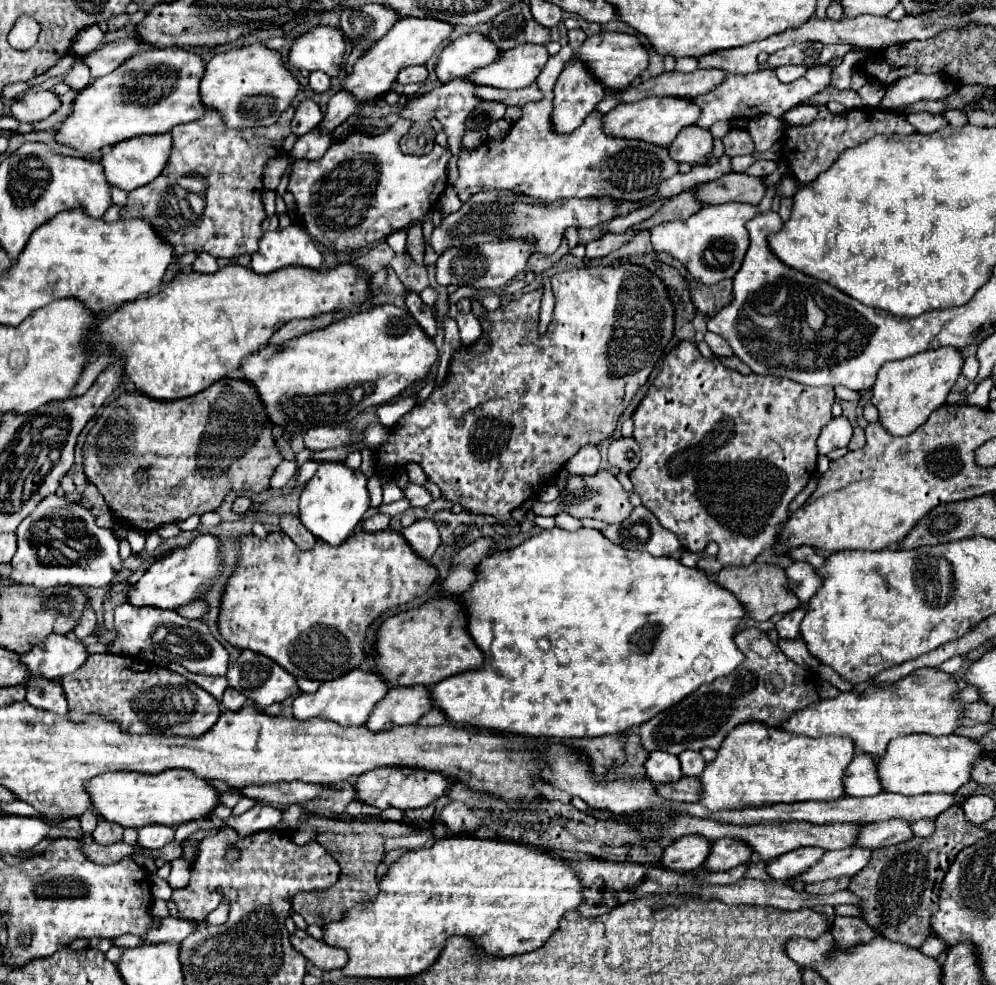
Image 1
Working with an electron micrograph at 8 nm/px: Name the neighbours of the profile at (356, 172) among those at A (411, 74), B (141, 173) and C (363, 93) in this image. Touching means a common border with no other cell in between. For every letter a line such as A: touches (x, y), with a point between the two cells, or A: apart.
A: apart
B: apart
C: apart

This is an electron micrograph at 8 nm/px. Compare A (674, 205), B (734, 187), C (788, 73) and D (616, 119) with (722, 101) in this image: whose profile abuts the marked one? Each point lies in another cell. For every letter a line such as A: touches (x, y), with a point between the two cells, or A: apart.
A: apart
B: apart
C: touches (790, 81)
D: touches (699, 107)

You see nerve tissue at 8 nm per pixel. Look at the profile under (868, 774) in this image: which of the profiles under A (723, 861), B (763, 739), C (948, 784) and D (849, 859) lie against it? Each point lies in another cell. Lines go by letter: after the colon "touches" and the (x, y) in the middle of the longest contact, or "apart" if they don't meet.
A: apart
B: touches (845, 772)
C: touches (879, 776)
D: apart

